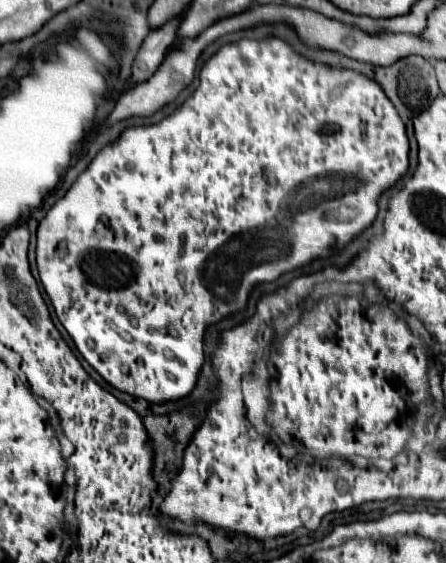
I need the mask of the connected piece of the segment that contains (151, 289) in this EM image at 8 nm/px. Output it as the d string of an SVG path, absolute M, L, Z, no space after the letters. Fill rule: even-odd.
M268 38L262 42L240 40L230 46L222 46L200 70L200 86L196 92L174 112L174 116L162 120L156 126L134 126L122 132L116 144L98 152L92 164L78 176L72 188L62 200L58 200L38 226L38 272L44 290L68 330L76 348L88 360L88 364L114 388L128 392L148 402L176 400L192 392L198 372L202 368L202 336L210 324L216 324L224 316L244 310L252 288L260 282L272 282L280 274L308 264L314 258L328 256L328 252L346 246L358 232L368 228L376 214L376 200L382 190L390 188L408 170L408 138L406 126L398 116L394 104L384 96L382 88L352 70L334 70L312 64L278 40ZM150 324L162 324L158 330L150 330ZM88 342L94 342L94 348Z

